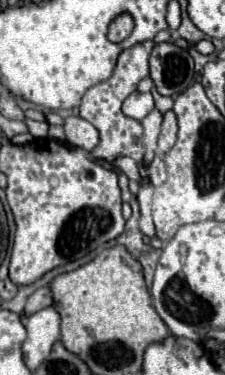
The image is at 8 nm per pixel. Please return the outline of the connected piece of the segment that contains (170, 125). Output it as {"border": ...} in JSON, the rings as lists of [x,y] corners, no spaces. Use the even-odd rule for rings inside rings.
{"border":[[[166,111],[164,121],[162,121],[162,131],[160,131],[160,137],[158,137],[158,151],[168,153],[170,147],[176,143],[176,135],[178,135],[176,115],[174,115],[174,111]]]}

